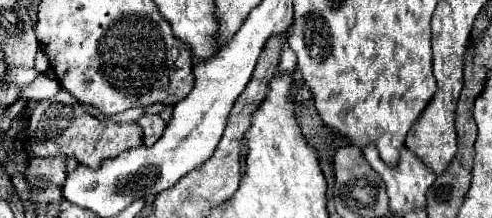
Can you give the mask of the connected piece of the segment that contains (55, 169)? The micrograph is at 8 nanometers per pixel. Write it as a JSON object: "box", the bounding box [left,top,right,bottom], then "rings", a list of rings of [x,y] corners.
{"box":[26,156,66,186],"rings":[[[66,156],[30,158],[30,168],[26,170],[26,178],[30,184],[38,184],[38,178],[44,178],[56,186],[62,186],[62,182],[66,180]]]}

